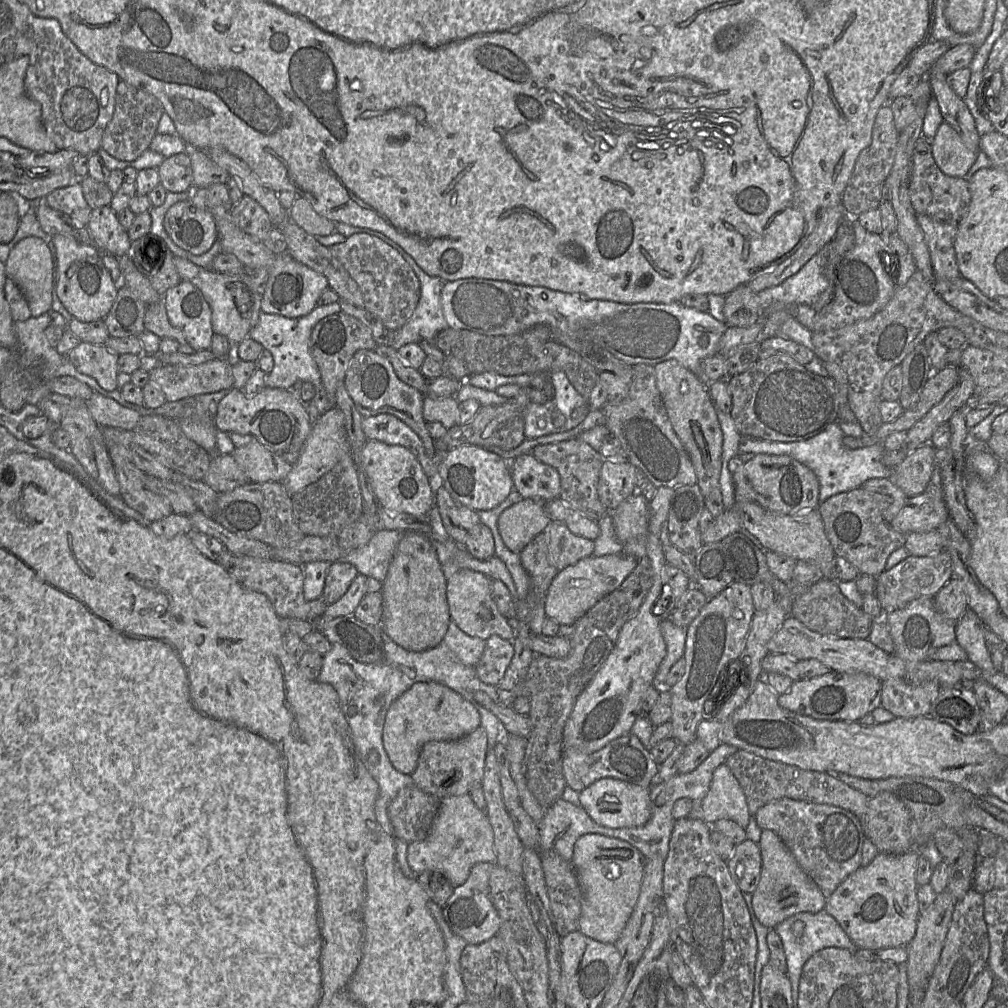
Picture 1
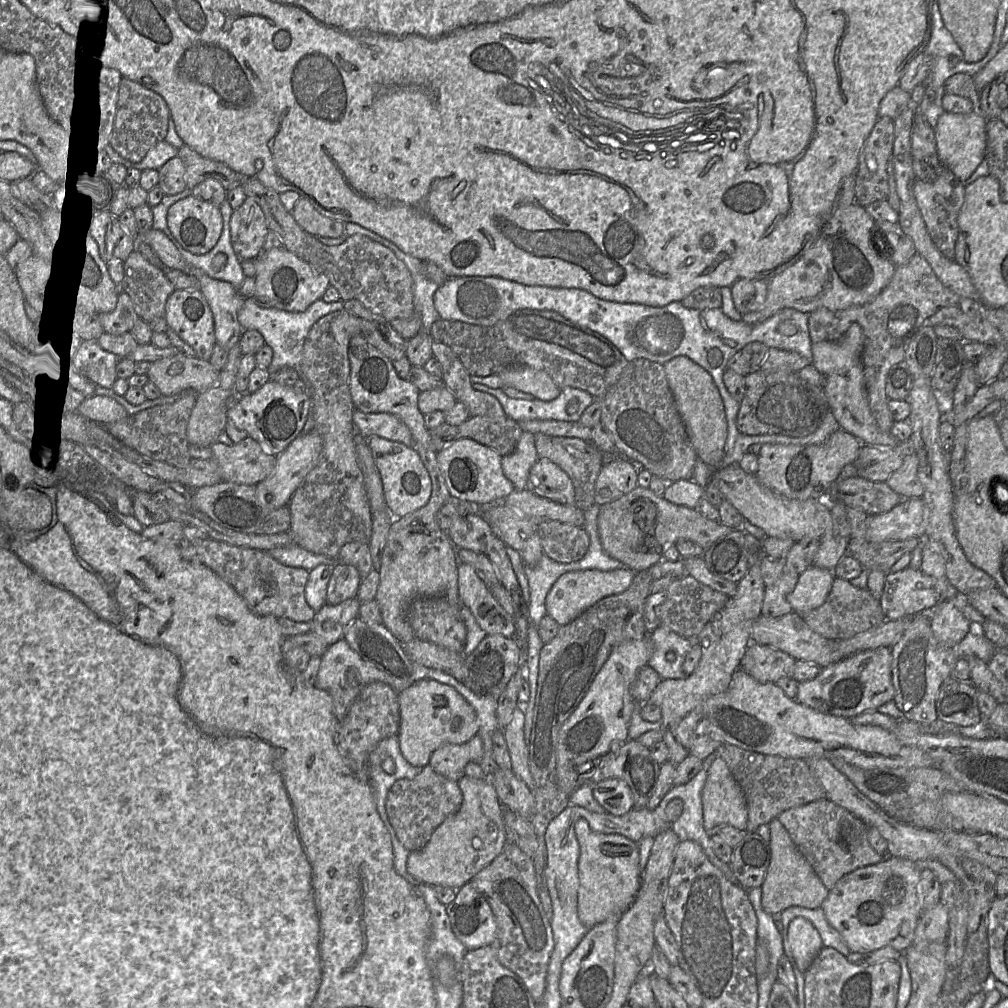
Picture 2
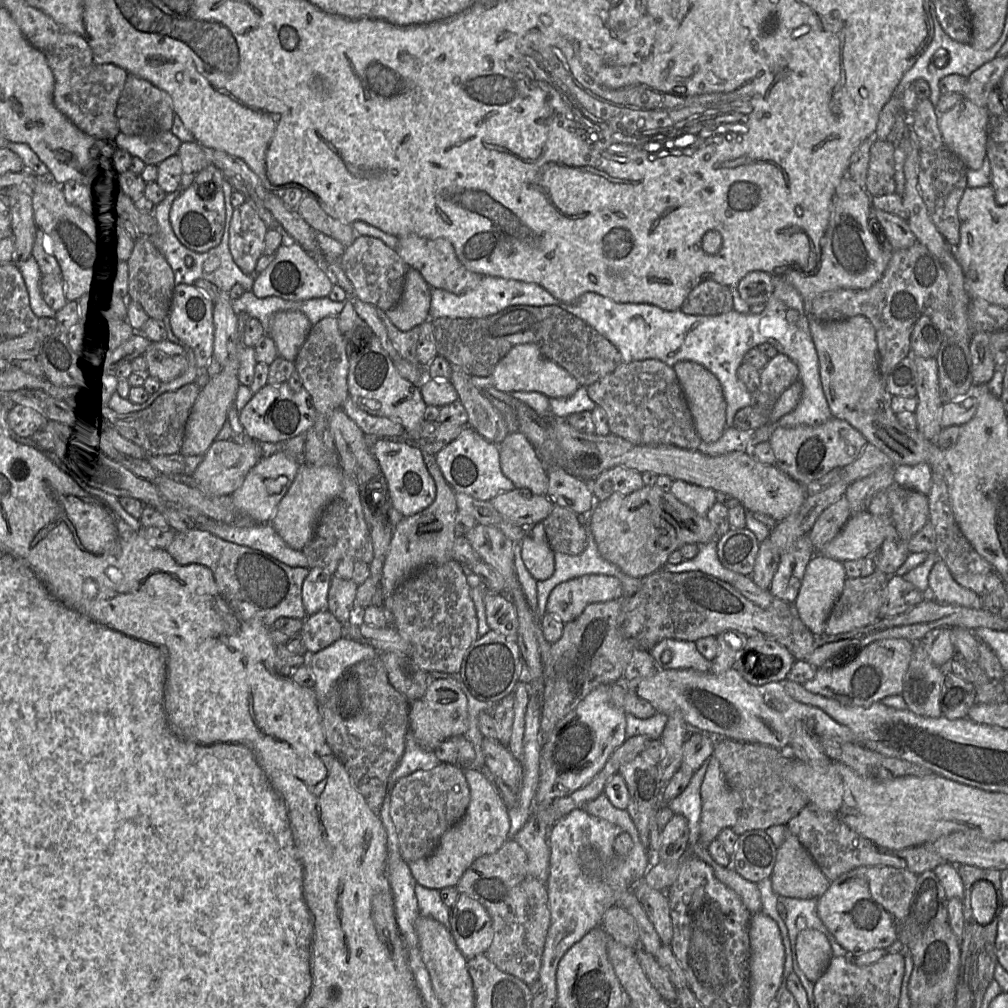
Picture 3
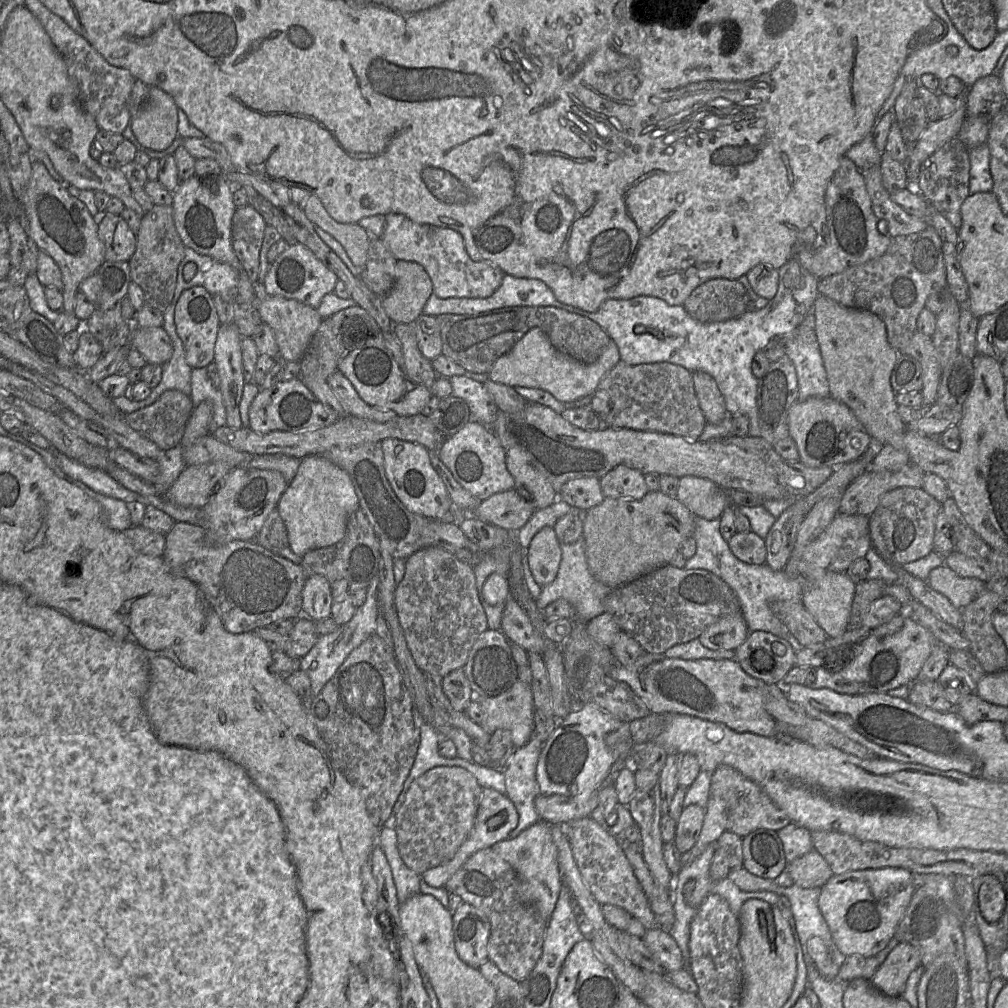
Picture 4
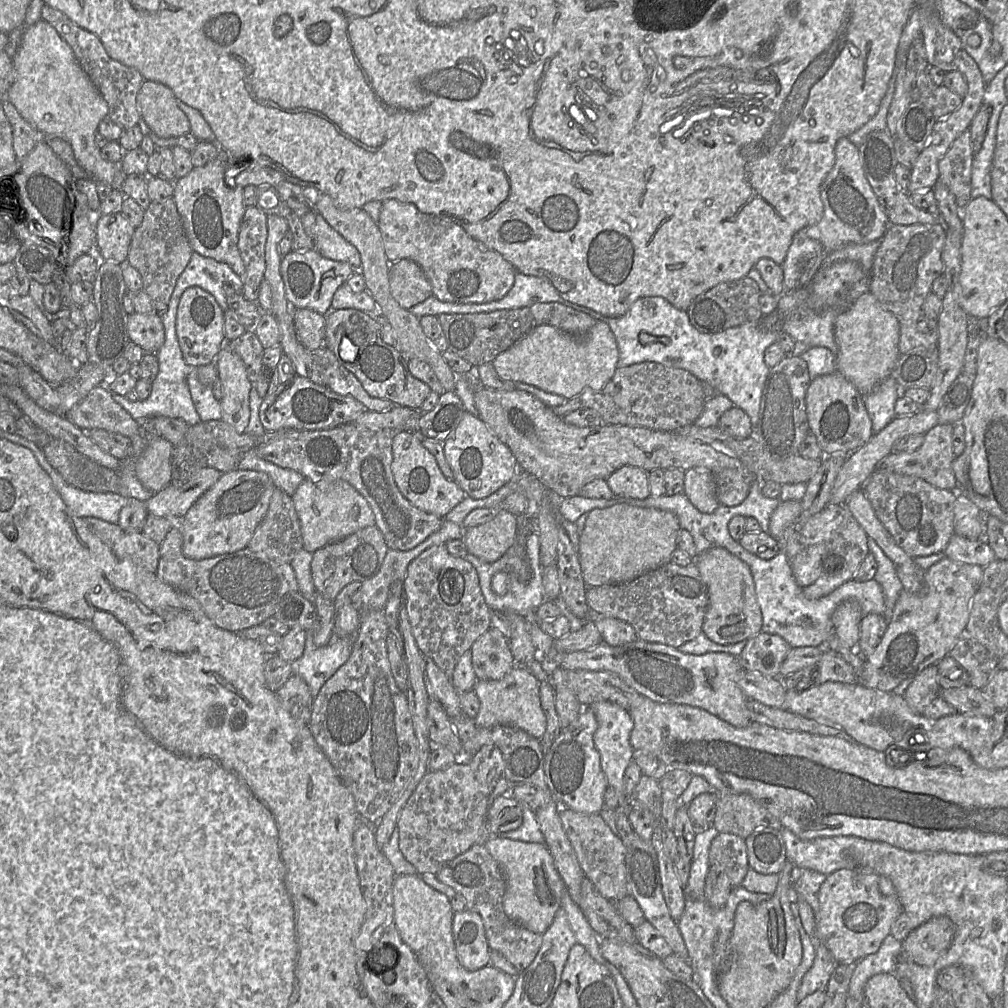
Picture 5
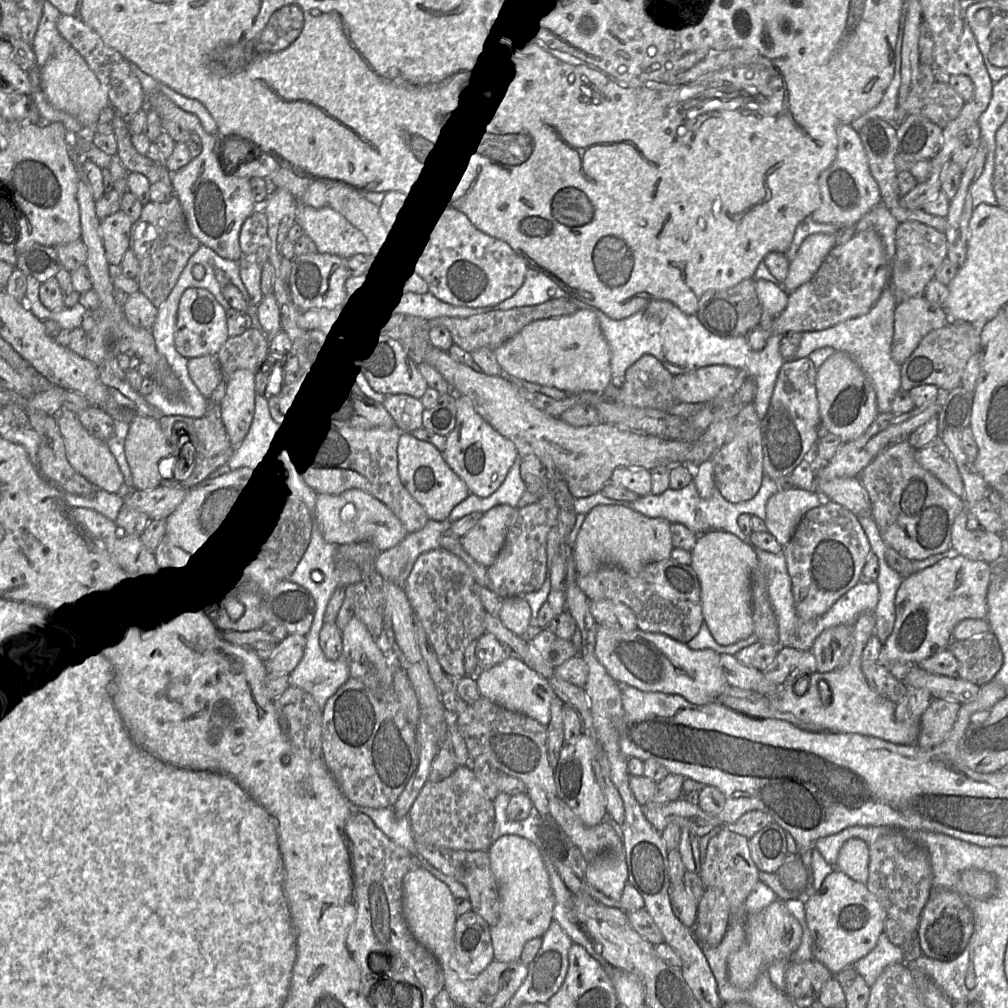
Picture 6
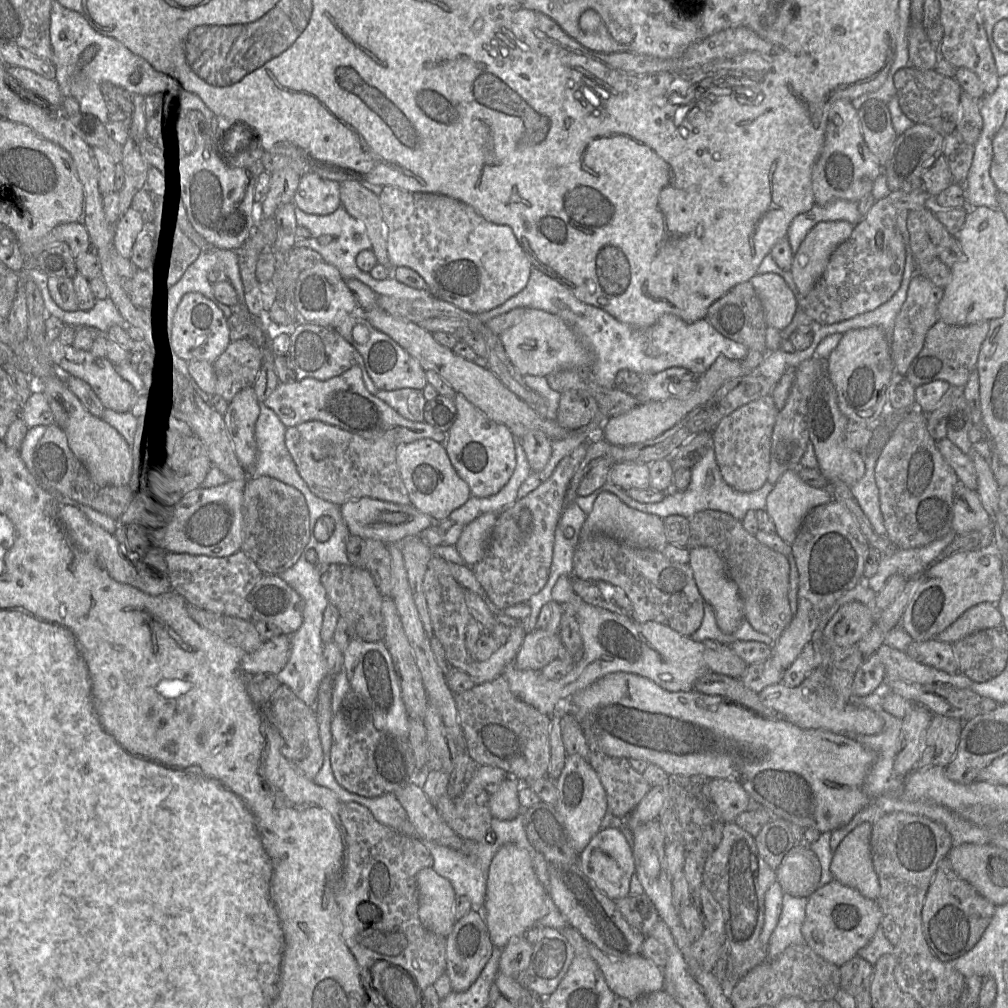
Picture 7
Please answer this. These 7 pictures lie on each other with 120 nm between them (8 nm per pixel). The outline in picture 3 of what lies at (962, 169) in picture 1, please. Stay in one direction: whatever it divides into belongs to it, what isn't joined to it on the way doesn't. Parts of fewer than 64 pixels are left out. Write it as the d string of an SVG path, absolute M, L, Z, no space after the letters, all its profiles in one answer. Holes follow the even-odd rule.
M962 98L953 108L938 114L944 146L959 157L967 169L980 169L987 154L990 118L987 109Z

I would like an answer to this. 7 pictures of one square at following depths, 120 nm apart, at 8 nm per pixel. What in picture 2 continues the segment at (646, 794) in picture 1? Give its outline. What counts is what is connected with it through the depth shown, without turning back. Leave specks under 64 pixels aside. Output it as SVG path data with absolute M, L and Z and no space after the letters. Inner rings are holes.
M604 779L593 785L593 796L605 809L614 816L627 814L634 808L634 799L628 785L621 779Z

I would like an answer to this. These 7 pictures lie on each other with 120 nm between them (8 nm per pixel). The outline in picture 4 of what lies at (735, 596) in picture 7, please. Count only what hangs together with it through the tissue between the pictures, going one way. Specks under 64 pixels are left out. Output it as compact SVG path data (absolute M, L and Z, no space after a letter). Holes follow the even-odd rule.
M742 613L721 618L708 626L698 638L710 650L736 650L743 644L750 631Z

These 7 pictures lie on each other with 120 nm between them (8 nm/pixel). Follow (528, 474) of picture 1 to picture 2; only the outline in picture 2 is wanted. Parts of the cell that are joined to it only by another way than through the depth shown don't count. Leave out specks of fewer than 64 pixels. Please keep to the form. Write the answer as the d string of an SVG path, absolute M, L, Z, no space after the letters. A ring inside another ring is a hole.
M539 458L530 470L529 487L542 497L574 505L575 491L568 474L546 458Z

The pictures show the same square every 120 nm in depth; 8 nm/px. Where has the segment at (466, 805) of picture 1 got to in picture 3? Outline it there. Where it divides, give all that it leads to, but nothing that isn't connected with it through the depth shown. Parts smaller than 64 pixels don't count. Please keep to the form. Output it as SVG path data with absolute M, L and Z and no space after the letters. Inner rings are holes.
M479 769L463 770L470 789L470 803L464 816L442 835L432 855L408 863L416 882L430 889L456 887L464 872L477 858L496 852L509 839L508 808L499 794Z

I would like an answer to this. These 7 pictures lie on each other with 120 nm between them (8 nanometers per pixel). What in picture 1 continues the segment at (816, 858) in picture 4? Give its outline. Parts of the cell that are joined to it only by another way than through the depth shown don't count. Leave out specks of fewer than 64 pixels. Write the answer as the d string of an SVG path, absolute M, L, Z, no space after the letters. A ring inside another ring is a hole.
M762 830L758 843L762 857L759 884L752 893L752 906L759 922L774 929L785 919L800 913L818 913L826 905L826 898L814 881L802 870L781 838L772 830Z

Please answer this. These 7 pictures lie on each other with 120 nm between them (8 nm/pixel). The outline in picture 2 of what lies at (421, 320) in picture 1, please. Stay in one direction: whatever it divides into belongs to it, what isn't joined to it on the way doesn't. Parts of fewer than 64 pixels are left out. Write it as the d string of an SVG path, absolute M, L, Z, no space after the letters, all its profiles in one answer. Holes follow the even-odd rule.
M346 222L344 235L347 237L360 234L381 243L391 249L402 260L411 272L414 281L413 305L415 313L421 317L423 330L430 332L432 325L440 318L435 308L434 295L440 285L428 279L422 273L422 261L402 251L396 244L379 234L360 226L357 223Z

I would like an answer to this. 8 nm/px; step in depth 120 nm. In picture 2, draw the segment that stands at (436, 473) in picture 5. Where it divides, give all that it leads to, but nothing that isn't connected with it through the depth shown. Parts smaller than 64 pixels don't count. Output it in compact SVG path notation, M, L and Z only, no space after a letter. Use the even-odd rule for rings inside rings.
M379 436L368 438L368 446L381 476L385 503L390 514L403 517L425 506L432 493L432 482L415 448Z

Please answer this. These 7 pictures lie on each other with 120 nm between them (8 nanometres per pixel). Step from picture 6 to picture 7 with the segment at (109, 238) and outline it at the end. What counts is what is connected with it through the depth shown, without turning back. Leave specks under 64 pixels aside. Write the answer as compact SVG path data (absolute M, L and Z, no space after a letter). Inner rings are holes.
M129 208L113 226L113 240L116 251L130 260L133 245L144 226L142 215Z

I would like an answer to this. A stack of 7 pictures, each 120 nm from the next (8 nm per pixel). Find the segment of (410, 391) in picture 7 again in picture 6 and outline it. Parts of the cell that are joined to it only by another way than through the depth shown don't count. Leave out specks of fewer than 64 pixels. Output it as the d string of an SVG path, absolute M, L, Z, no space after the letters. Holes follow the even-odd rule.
M407 394L386 395L382 404L402 432L410 433L422 427L425 408L420 399Z

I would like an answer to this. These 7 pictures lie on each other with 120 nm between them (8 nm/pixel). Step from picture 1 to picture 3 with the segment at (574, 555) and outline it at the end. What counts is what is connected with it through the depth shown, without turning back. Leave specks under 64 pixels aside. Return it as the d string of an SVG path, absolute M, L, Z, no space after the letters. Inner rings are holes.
M561 506L543 520L546 536L555 552L579 555L587 546L585 527L579 522L578 514Z

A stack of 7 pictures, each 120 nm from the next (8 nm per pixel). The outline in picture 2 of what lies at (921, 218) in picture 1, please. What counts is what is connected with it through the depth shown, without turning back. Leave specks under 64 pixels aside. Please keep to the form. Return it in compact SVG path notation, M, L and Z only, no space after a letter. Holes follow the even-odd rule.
M943 167L943 171L934 181L916 179L913 191L933 243L945 257L954 259L958 237L958 215L964 202L965 184L958 180L948 168Z

